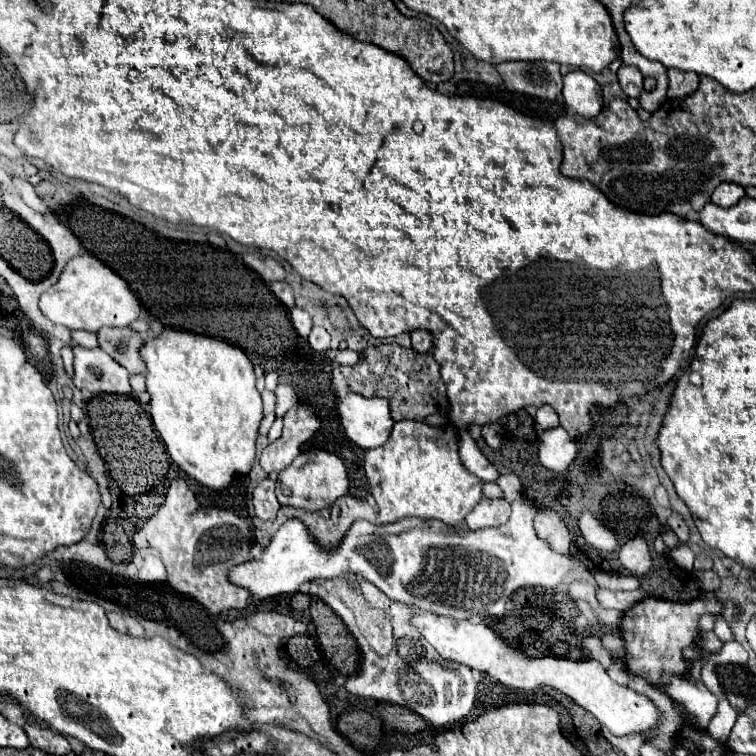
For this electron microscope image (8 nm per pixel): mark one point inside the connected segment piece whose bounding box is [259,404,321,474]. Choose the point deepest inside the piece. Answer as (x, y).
(301, 423)

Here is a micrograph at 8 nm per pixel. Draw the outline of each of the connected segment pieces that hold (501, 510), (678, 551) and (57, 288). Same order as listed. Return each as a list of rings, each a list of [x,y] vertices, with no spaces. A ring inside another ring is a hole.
[[[483,498],[471,510],[471,514],[465,518],[465,522],[471,530],[481,530],[481,528],[487,528],[487,526],[501,526],[509,520],[509,516],[511,516],[511,504],[507,500]]]
[[[681,544],[679,548],[671,548],[669,550],[669,556],[675,560],[675,564],[679,566],[679,568],[683,568],[683,570],[693,570],[693,558],[695,558],[695,554],[693,554],[693,550],[689,548],[689,546],[685,546],[685,544]]]
[[[89,254],[75,256],[69,260],[57,284],[41,296],[39,308],[55,324],[67,326],[69,330],[89,332],[97,332],[101,326],[129,326],[135,318],[139,318],[141,312],[139,300],[131,292],[129,284],[101,262],[97,264],[95,258]]]

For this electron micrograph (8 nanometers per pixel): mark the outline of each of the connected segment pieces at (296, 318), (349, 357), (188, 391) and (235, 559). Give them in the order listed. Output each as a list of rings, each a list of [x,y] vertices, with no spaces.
[[[291,308],[291,320],[293,320],[297,332],[299,332],[303,338],[307,338],[309,332],[311,332],[311,328],[313,328],[311,316],[309,316],[305,310],[301,310],[301,308]]]
[[[337,350],[335,352],[335,360],[339,362],[339,364],[355,364],[357,360],[359,360],[359,352],[355,352],[355,350]]]
[[[165,328],[161,336],[147,338],[141,348],[147,364],[147,392],[151,394],[151,416],[173,462],[211,490],[225,490],[251,472],[255,460],[255,440],[263,420],[263,400],[255,388],[255,372],[249,358],[219,338]]]
[[[173,480],[165,504],[153,518],[147,520],[143,534],[149,544],[159,550],[173,590],[193,596],[211,614],[219,614],[223,610],[243,610],[247,606],[249,592],[235,588],[227,580],[227,568],[249,560],[251,530],[245,518],[233,514],[231,510],[201,508],[185,480]]]

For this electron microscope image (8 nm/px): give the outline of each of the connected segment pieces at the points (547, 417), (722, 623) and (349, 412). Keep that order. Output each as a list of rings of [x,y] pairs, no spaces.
[[[551,406],[537,408],[537,416],[535,416],[535,430],[537,432],[557,428],[557,426],[559,426],[559,420],[557,420],[557,414],[555,414],[555,410]]]
[[[721,614],[716,615],[713,631],[717,634],[717,638],[724,643],[734,640],[733,632]]]
[[[349,392],[347,398],[337,398],[339,416],[347,436],[363,450],[383,446],[393,430],[393,420],[383,398],[363,398]]]

